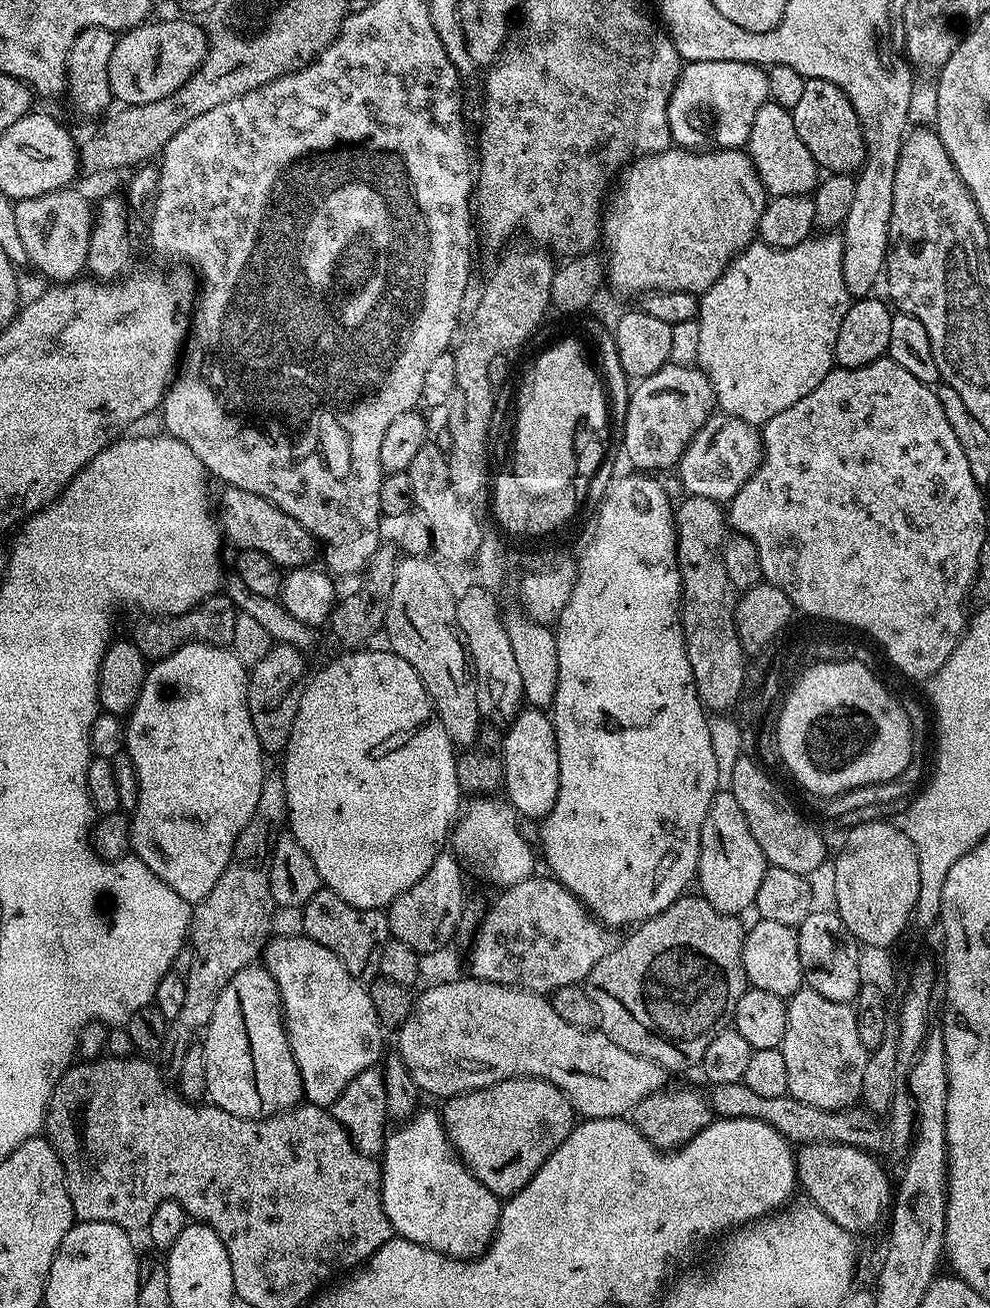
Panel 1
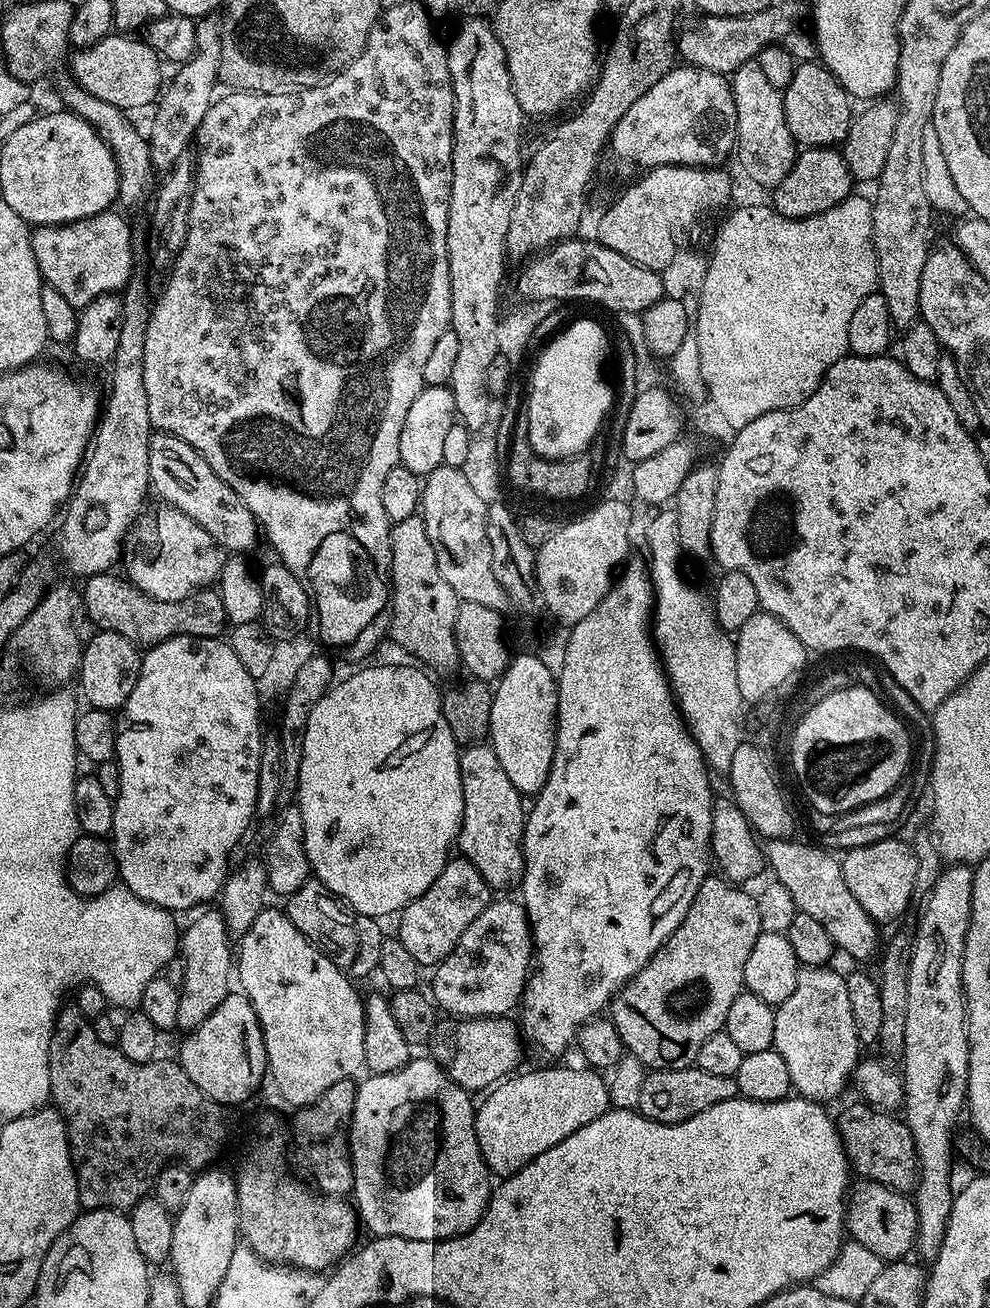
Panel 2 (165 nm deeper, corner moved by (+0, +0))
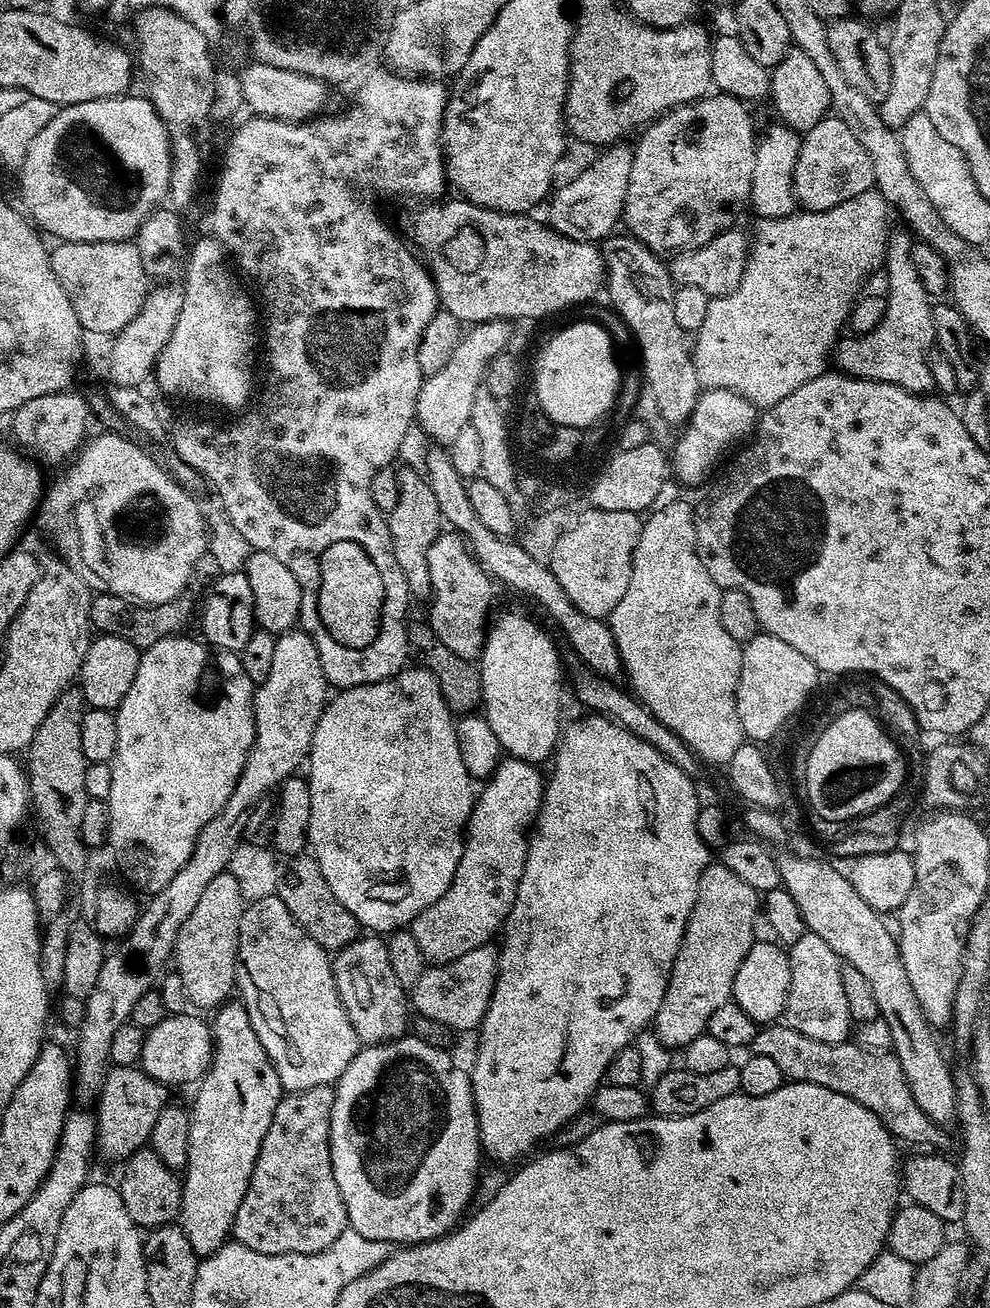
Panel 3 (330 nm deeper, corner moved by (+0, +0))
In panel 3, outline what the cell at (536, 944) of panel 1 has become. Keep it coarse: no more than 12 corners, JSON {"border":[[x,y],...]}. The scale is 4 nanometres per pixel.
{"border":[[489,942],[425,967],[410,990],[421,1016],[479,1029],[496,985]]}

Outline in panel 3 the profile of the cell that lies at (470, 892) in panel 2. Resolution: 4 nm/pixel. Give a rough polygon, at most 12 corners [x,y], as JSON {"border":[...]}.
{"border":[[504,758],[446,894],[410,925],[425,961],[489,943],[516,901],[544,797]]}

